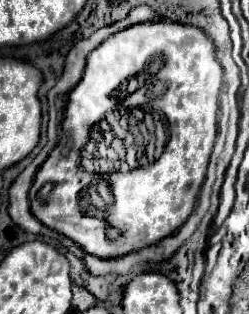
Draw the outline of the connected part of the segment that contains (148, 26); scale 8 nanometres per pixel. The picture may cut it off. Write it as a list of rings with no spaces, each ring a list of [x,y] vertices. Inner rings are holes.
[[[161,19],[161,21],[131,25],[111,35],[109,39],[105,39],[87,57],[87,67],[85,67],[83,77],[77,83],[77,87],[69,93],[59,143],[51,151],[51,157],[47,157],[47,161],[41,165],[41,169],[35,175],[33,187],[29,191],[33,215],[49,229],[63,233],[65,237],[73,239],[79,247],[83,247],[87,253],[101,257],[101,259],[123,257],[127,253],[139,251],[147,245],[153,245],[173,235],[195,209],[195,201],[199,197],[199,189],[205,179],[209,155],[213,151],[213,143],[217,135],[221,83],[223,83],[223,69],[219,61],[215,59],[215,45],[209,39],[209,35],[195,25],[183,25],[183,23]],[[121,105],[123,107],[151,107],[153,111],[165,115],[167,127],[169,127],[169,141],[167,139],[153,141],[157,143],[157,147],[151,147],[151,153],[147,153],[145,159],[137,159],[135,165],[129,167],[129,171],[125,169],[125,171],[107,173],[107,181],[105,181],[101,177],[103,173],[99,173],[95,165],[93,167],[83,165],[81,151],[85,143],[89,141],[93,127],[101,119],[105,119],[107,113],[115,111]],[[149,159],[151,161],[157,159],[157,161],[153,165],[139,167]]]

